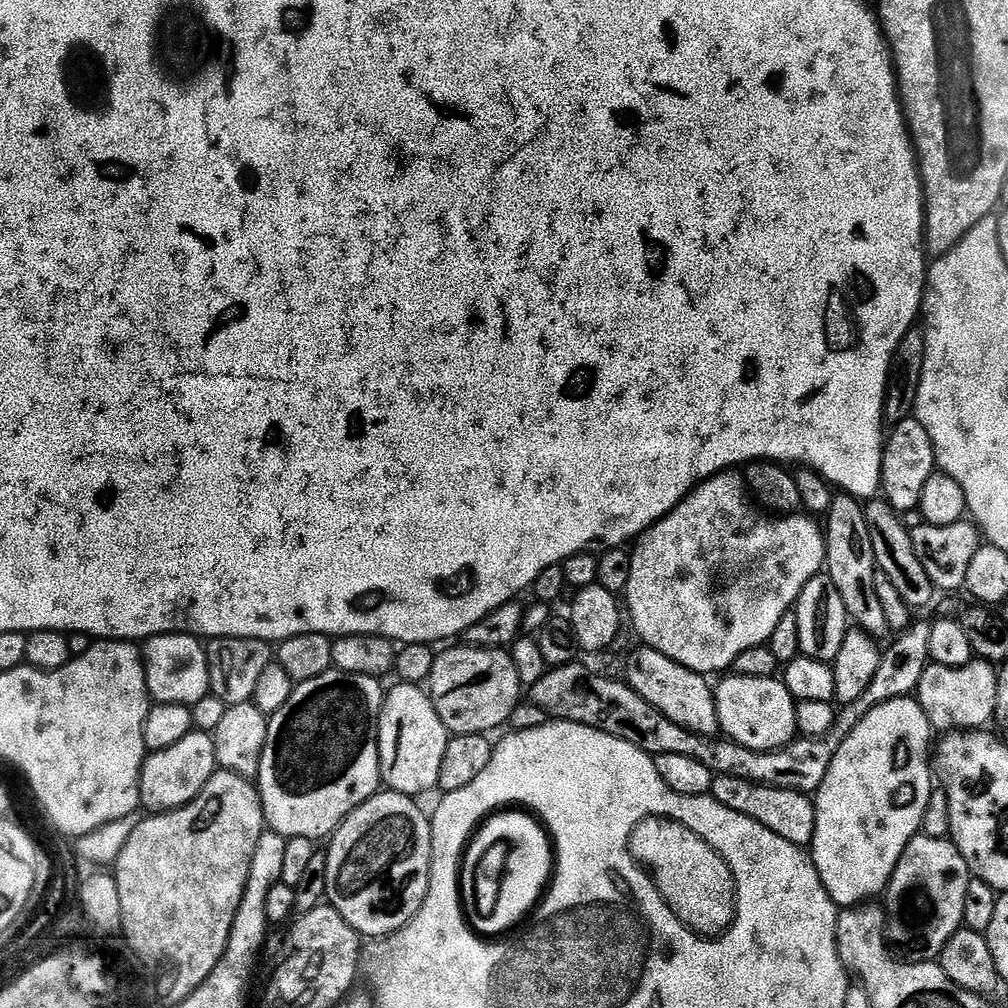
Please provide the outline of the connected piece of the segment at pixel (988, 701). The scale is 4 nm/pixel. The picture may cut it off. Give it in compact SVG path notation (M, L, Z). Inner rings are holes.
M973 658L966 666L951 668L929 663L914 693L937 733L980 730L993 723L998 702L998 668L991 660Z

